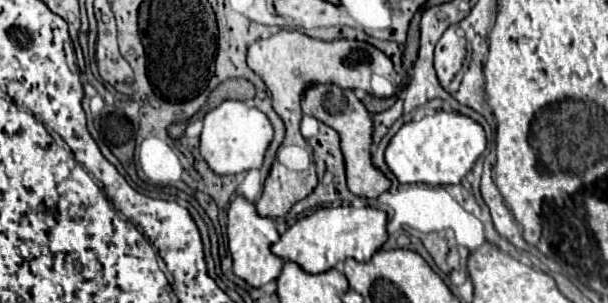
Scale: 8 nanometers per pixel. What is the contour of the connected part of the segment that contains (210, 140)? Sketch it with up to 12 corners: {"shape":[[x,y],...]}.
{"shape":[[225,100],[203,120],[201,156],[217,176],[261,168],[273,126]]}

